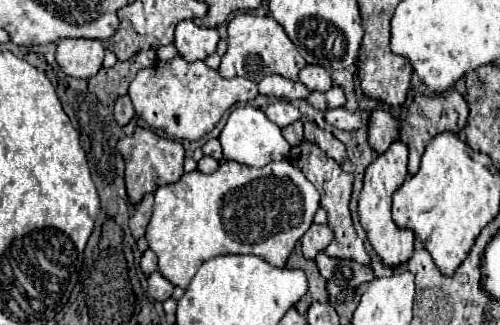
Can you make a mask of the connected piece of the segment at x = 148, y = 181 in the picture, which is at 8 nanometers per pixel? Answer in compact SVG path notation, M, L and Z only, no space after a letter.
M141 126L135 128L133 136L125 136L117 142L117 150L123 154L125 162L125 184L127 184L127 196L133 204L141 202L141 198L149 192L155 192L159 186L177 182L185 172L183 172L183 158L185 150L181 142L169 140L163 136L157 136L151 130L145 130Z

